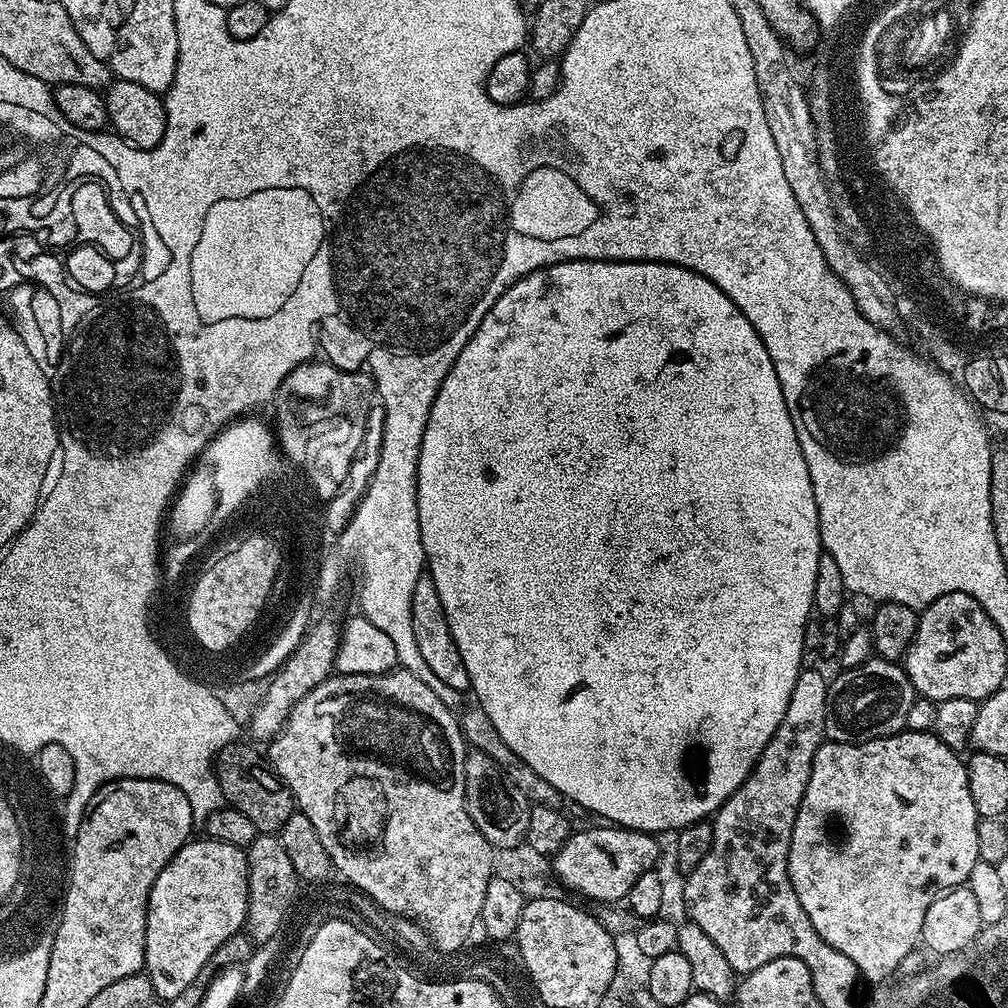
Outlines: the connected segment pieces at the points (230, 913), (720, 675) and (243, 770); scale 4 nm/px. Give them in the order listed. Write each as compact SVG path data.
M207 838L195 840L193 839L191 842L184 844L178 850L178 854L164 867L162 874L158 874L158 878L152 887L152 893L148 895L148 921L146 922L143 971L152 984L153 993L159 999L161 996L164 1002L170 1002L174 998L178 998L178 994L182 994L182 990L186 990L186 986L190 986L190 982L194 982L194 978L198 978L198 970L202 970L202 966L206 966L210 954L214 954L214 950L218 950L218 946L222 946L222 942L226 942L226 938L230 938L236 932L241 931L248 919L248 858L245 849L235 848L226 842L218 842Z
M564 260L523 276L504 291L494 306L490 306L486 318L482 318L470 342L466 342L462 354L458 354L434 398L426 430L422 434L416 497L427 575L432 576L434 586L438 586L438 598L442 598L442 610L446 610L450 634L454 634L458 654L462 654L462 662L466 662L466 674L470 674L472 683L471 695L476 695L475 703L490 714L490 722L494 722L494 730L502 734L502 742L506 742L506 746L514 750L514 754L518 754L530 770L534 770L534 774L546 778L546 782L550 782L550 786L554 786L565 801L573 800L586 811L605 816L608 819L605 821L621 828L661 834L672 832L675 828L676 831L682 830L687 824L708 820L719 812L720 807L751 774L766 742L770 742L774 730L778 730L782 714L786 714L786 702L790 702L794 682L802 670L799 658L802 655L803 630L814 612L814 586L822 553L818 506L814 486L810 482L810 470L806 470L806 458L802 454L802 446L798 446L798 434L794 430L790 410L786 410L786 398L782 398L782 386L778 382L774 362L770 362L770 354L754 326L750 326L746 314L742 314L742 310L738 310L738 306L734 306L734 302L730 302L718 286L714 286L714 282L677 264L645 260Z
M233 742L227 744L215 758L214 767L216 769L216 777L218 778L218 786L222 786L222 794L225 801L231 807L242 810L242 814L246 814L246 818L250 818L250 822L254 822L257 833L260 834L276 834L279 833L282 826L286 826L286 818L290 818L292 813L297 811L296 799L292 797L292 792L284 785L284 781L272 771L267 759L263 755L260 756L251 748L253 745L240 744L241 742Z

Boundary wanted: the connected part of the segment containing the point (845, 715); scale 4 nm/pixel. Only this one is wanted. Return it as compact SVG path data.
M873 658L862 666L845 668L831 677L826 698L826 718L824 719L825 737L833 744L864 744L868 740L877 740L883 736L894 736L905 731L906 714L910 711L910 702L918 698L915 686L899 663Z

